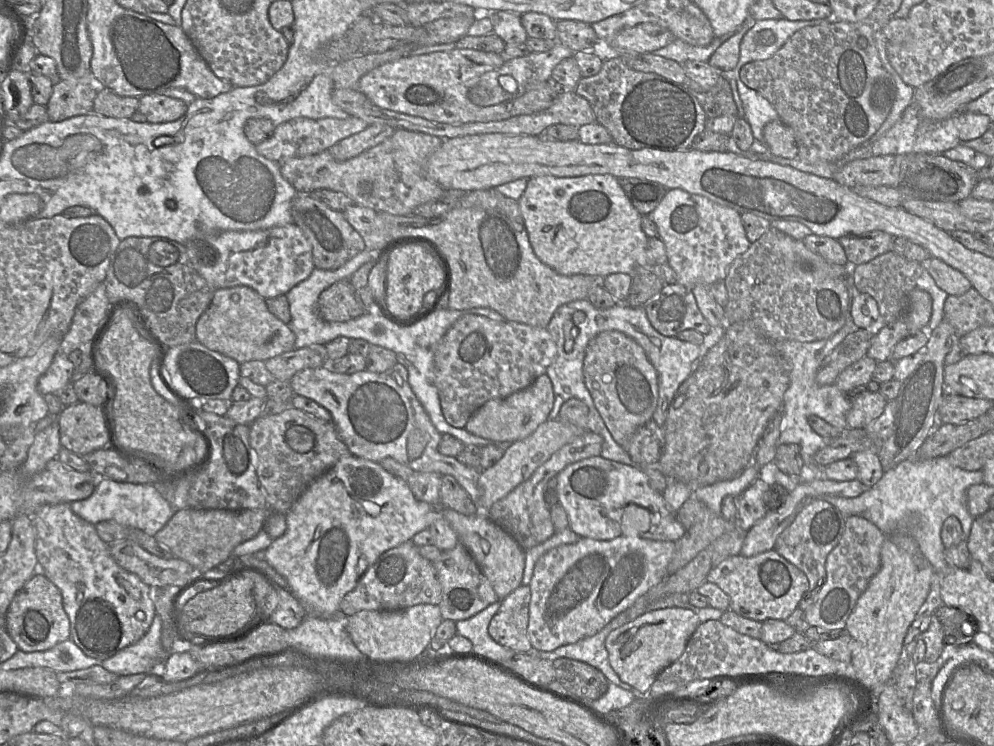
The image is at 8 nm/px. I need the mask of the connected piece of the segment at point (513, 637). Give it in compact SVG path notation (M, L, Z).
M523 584L499 600L499 610L488 626L488 633L495 642L519 653L532 649L527 632L530 600L530 586Z

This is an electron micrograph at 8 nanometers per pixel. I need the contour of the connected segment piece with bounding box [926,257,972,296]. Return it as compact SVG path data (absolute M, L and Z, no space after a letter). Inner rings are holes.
M930 258L926 267L937 286L948 295L959 296L971 289L968 278L938 258Z

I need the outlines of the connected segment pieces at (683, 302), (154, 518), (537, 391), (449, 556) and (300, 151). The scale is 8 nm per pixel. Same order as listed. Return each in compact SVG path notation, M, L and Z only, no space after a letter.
M679 283L666 284L659 295L647 302L644 308L651 325L664 336L675 337L687 329L696 330L705 336L712 328L702 315L692 290Z
M98 478L91 496L69 504L77 516L92 525L102 521L115 521L124 527L139 529L153 537L175 513L163 496L160 487L153 484L116 482L108 478Z
M547 373L540 375L527 388L502 399L491 399L478 408L468 419L465 429L493 444L512 443L532 434L536 428L548 420L554 405L554 391Z
M461 543L451 550L442 551L438 559L431 562L442 589L442 597L438 606L443 619L454 622L468 619L499 600L488 579Z
M351 115L344 119L333 117L321 119L294 118L277 125L272 136L255 145L255 149L260 155L267 159L281 163L289 158L314 155L328 150L340 140L362 131L367 126L368 124L365 121Z

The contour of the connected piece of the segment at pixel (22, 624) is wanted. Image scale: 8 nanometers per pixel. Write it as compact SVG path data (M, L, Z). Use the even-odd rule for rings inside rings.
M40 571L35 573L12 599L6 613L6 630L23 652L46 651L70 639L70 622L63 609L59 589Z

